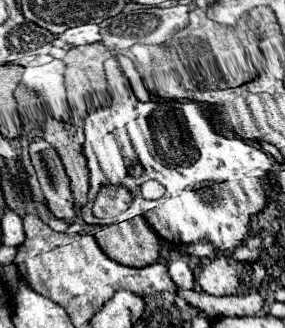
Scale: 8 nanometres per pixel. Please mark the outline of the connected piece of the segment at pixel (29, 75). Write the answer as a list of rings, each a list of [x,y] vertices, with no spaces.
[[[53,60],[45,66],[33,66],[25,68],[21,84],[35,90],[37,96],[47,102],[51,114],[57,120],[67,120],[67,96],[65,96],[65,84],[63,84],[63,72],[65,62]]]

